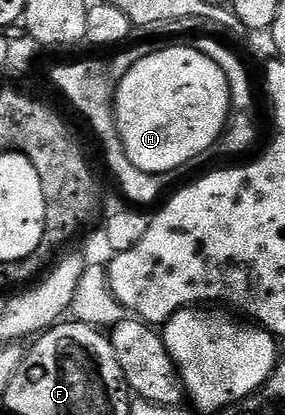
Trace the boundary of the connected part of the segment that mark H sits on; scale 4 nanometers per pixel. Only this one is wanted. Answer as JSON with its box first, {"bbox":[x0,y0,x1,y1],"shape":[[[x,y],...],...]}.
{"bbox":[113,46,231,175],"shape":[[[196,46],[165,47],[162,51],[153,51],[150,55],[142,54],[137,64],[117,85],[117,97],[113,101],[113,114],[117,120],[117,132],[121,134],[123,149],[140,171],[152,175],[169,175],[180,167],[188,165],[192,159],[200,157],[204,151],[213,147],[217,138],[222,138],[229,122],[231,93],[223,69],[211,61]]]}

